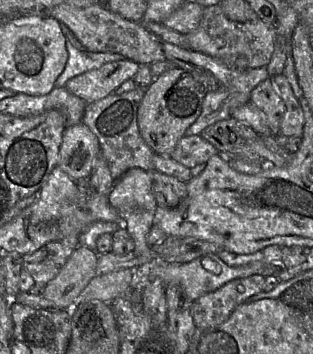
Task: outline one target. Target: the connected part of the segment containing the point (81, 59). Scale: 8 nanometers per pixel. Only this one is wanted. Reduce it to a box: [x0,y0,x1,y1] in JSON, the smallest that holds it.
[54,23,124,87]

